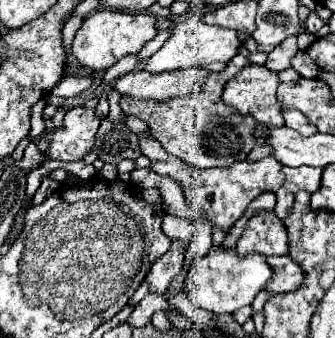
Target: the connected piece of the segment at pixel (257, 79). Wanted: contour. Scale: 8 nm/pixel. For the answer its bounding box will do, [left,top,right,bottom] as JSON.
[222,63,284,127]

